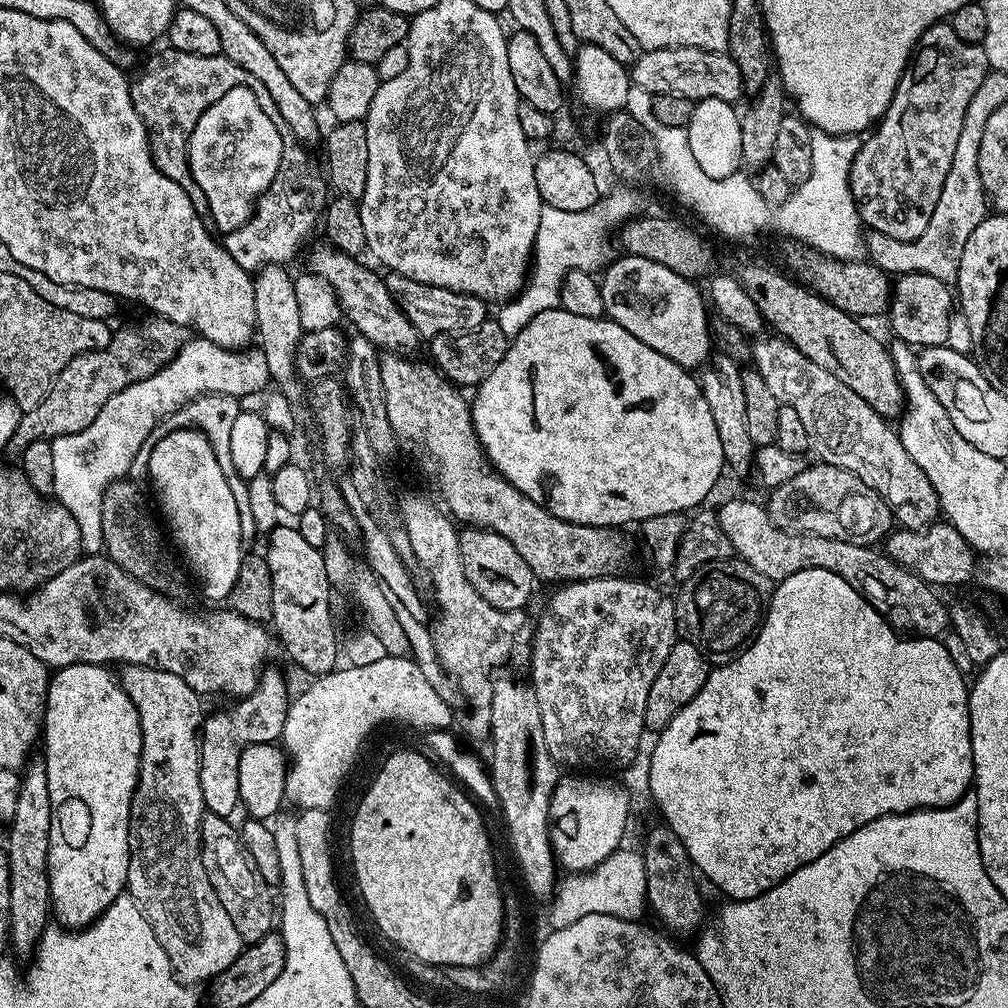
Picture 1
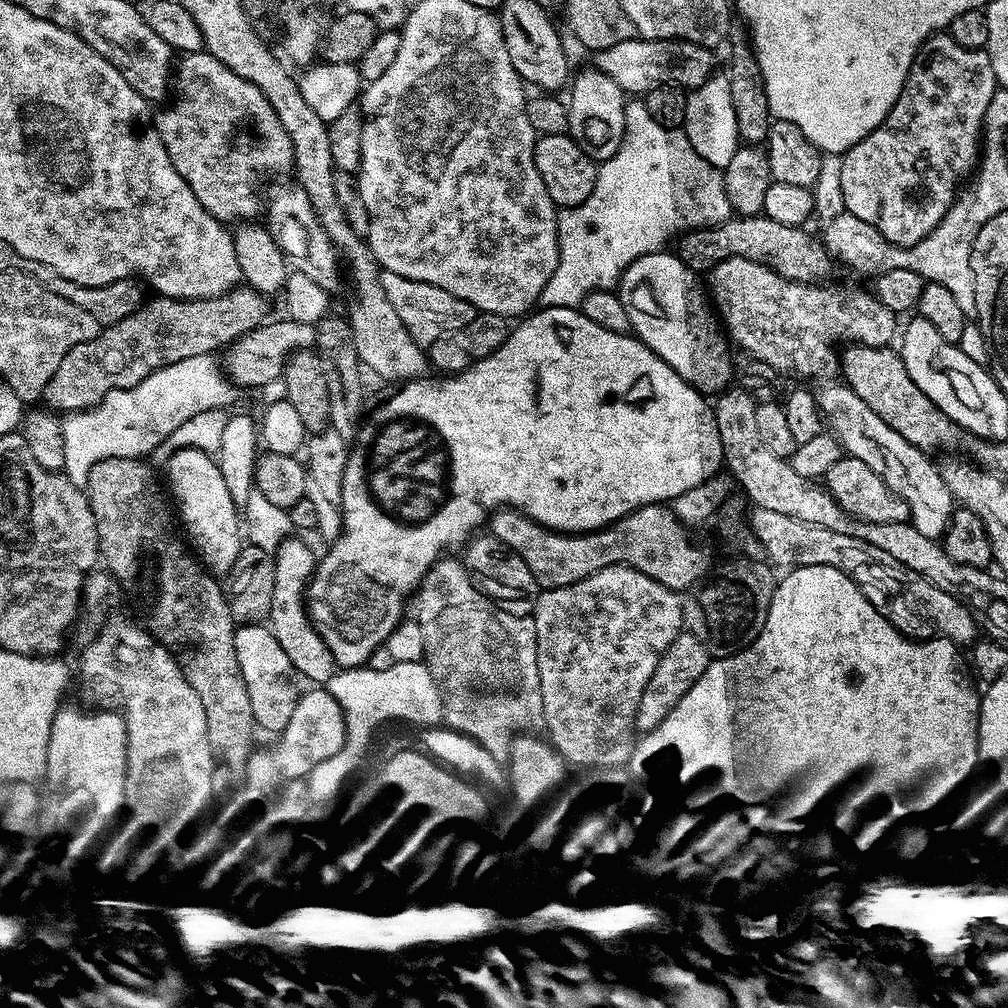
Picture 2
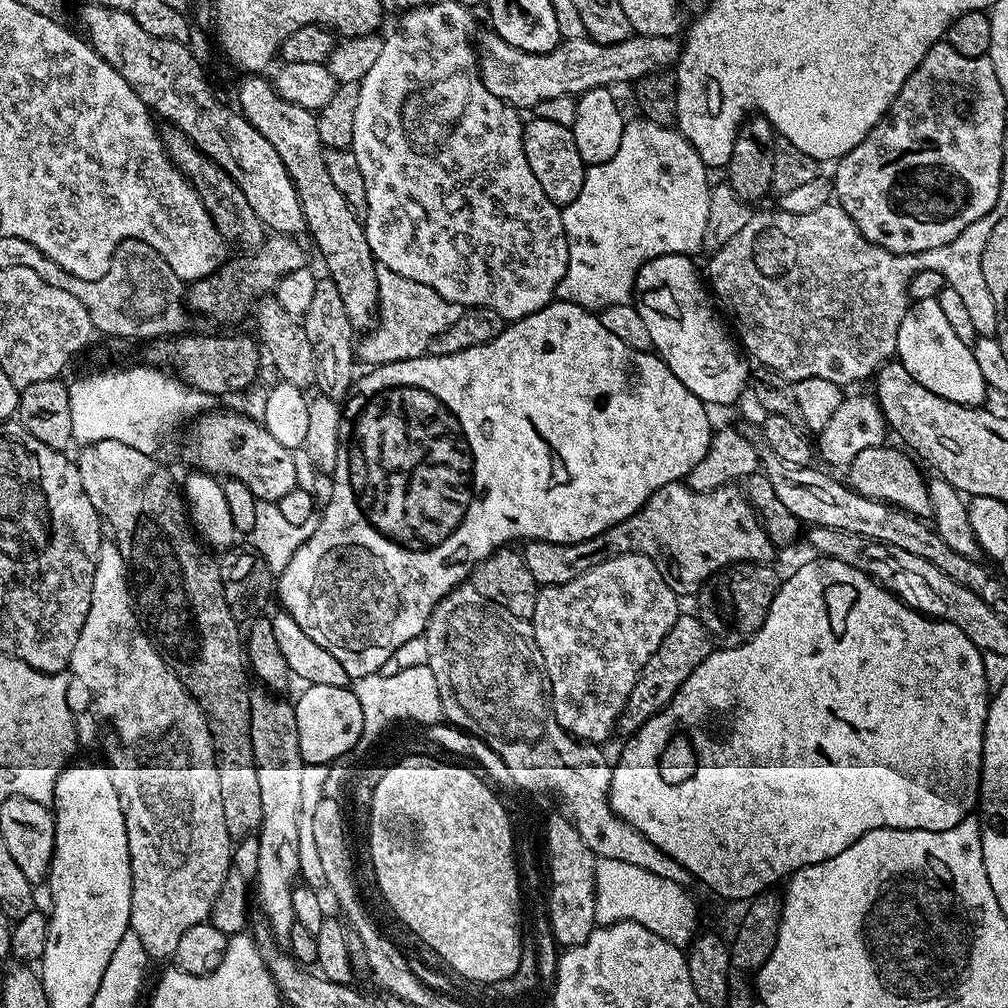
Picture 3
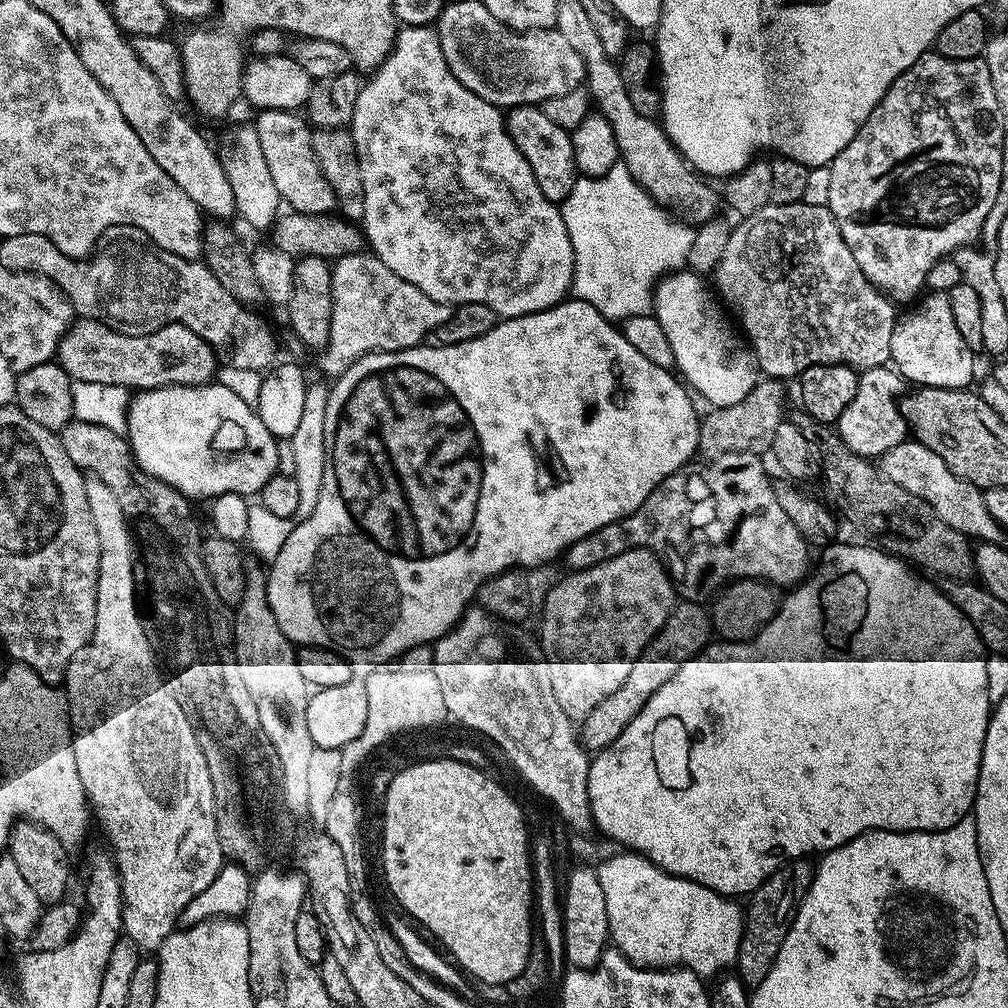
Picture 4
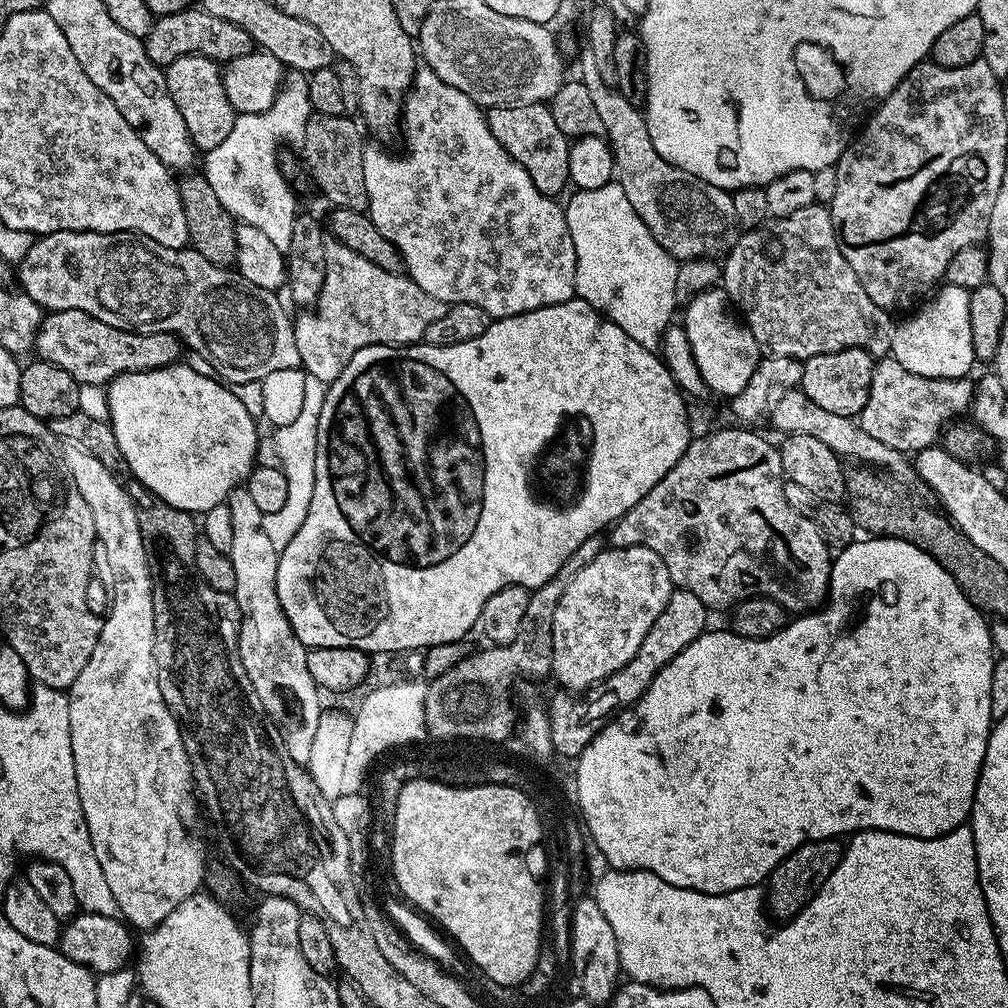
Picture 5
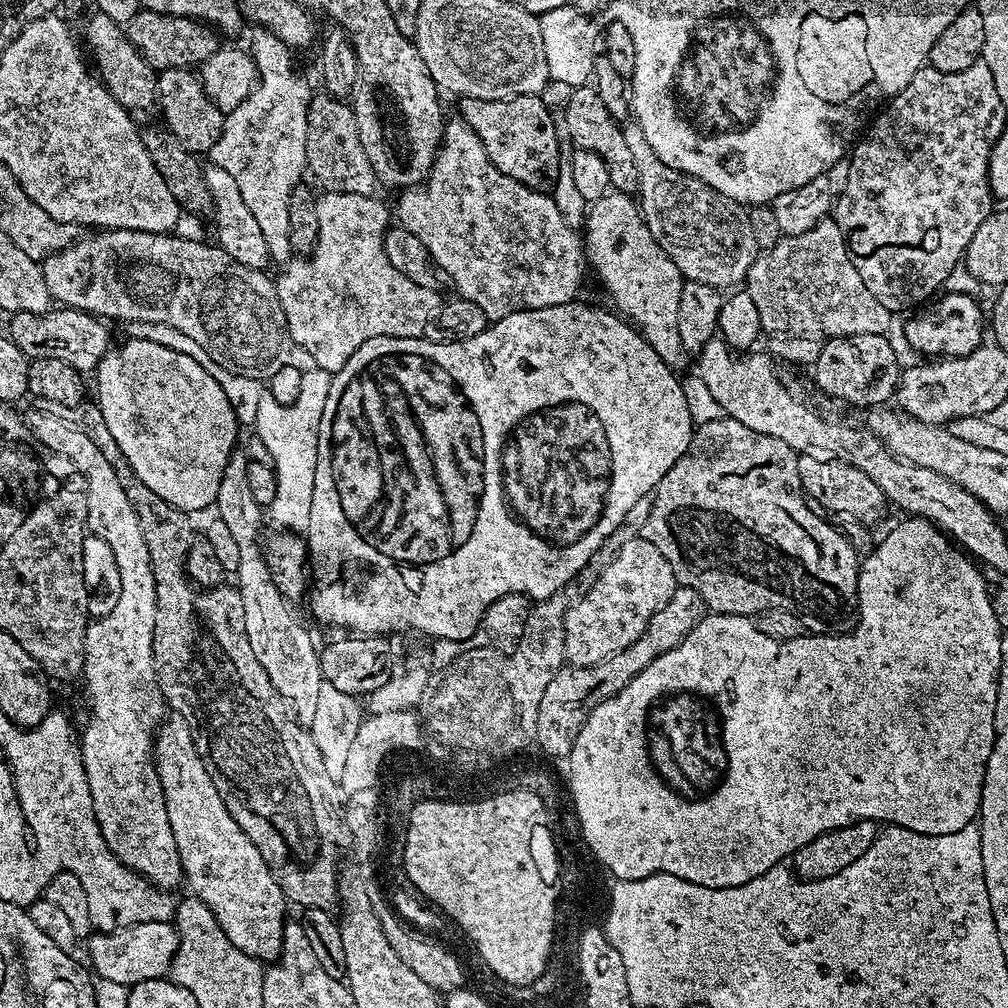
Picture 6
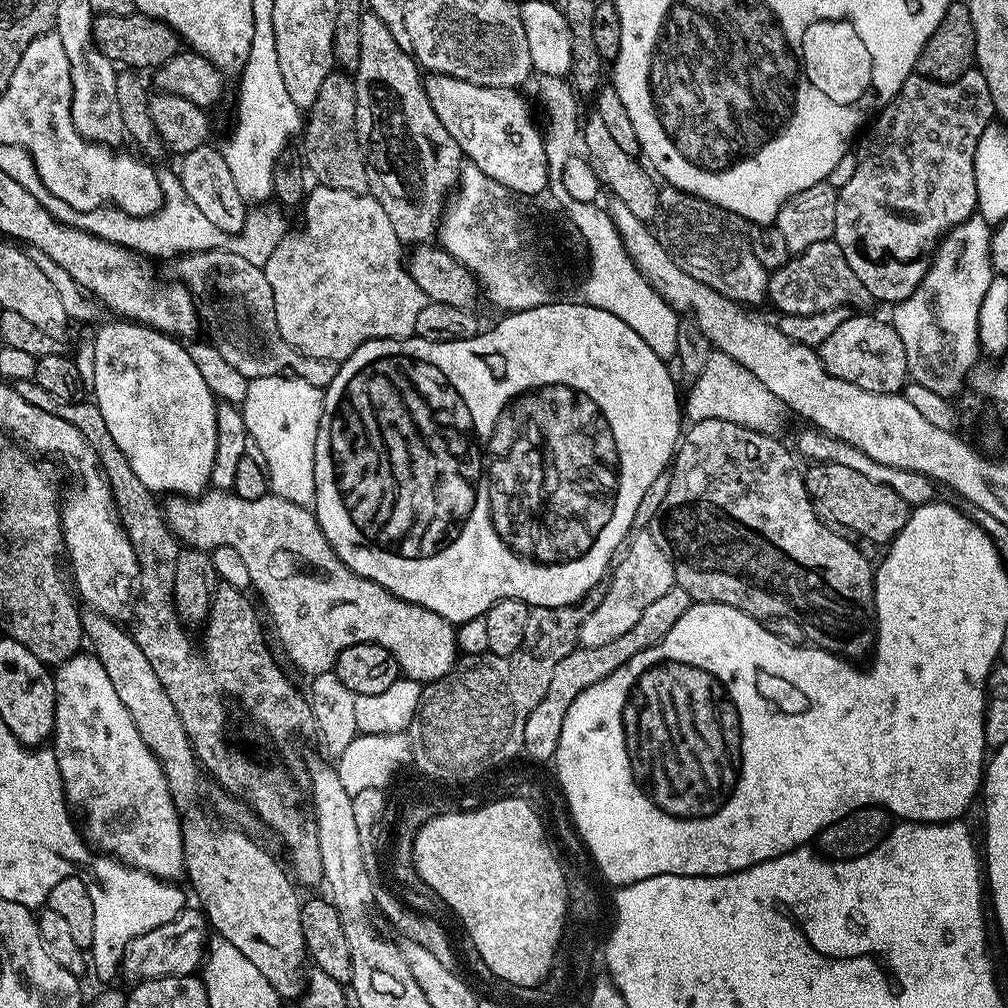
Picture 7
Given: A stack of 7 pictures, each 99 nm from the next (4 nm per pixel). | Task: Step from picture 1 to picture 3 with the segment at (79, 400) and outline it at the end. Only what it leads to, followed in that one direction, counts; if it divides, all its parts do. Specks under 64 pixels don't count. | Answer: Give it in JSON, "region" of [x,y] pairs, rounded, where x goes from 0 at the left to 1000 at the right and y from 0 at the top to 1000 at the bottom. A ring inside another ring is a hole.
{"region":[[[277,232],[267,233],[259,240],[256,248],[249,252],[234,252],[234,255],[223,257],[214,269],[209,270],[207,274],[201,274],[198,278],[189,279],[188,285],[185,290],[185,302],[188,307],[190,306],[198,313],[211,313],[218,321],[230,321],[233,317],[238,317],[242,313],[244,314],[251,309],[251,303],[257,295],[269,291],[273,287],[274,280],[283,274],[285,270],[300,268],[307,265],[306,250],[298,243],[297,237],[289,234],[280,234]]]}

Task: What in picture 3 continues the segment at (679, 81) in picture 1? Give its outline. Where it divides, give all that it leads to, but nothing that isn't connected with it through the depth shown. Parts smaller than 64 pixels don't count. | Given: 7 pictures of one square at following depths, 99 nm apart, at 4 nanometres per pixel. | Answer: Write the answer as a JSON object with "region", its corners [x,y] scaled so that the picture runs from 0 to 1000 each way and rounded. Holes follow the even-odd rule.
{"region":[[[628,34],[624,40],[612,44],[594,44],[585,39],[560,40],[553,48],[545,52],[523,52],[506,46],[497,36],[485,35],[484,52],[477,51],[474,56],[476,80],[482,85],[488,99],[499,99],[501,103],[513,108],[531,108],[534,101],[542,101],[542,97],[558,97],[559,95],[574,96],[577,91],[587,87],[603,87],[607,83],[626,84],[636,79],[641,73],[663,69],[675,58],[677,44],[671,36],[637,36]]]}

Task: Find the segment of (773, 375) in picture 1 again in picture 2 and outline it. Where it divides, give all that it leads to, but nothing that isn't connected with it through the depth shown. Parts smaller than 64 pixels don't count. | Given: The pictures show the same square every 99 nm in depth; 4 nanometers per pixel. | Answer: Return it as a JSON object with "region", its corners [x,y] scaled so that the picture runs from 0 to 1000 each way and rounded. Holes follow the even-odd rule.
{"region":[[[817,379],[813,386],[809,386],[810,401],[813,404],[814,414],[823,424],[825,433],[832,438],[834,445],[840,451],[851,454],[863,462],[869,470],[876,474],[879,482],[888,492],[894,492],[901,500],[903,518],[913,530],[919,534],[932,537],[940,527],[940,519],[944,516],[946,497],[938,478],[935,474],[932,463],[924,460],[922,449],[908,444],[891,427],[883,427],[851,391],[836,379]]]}

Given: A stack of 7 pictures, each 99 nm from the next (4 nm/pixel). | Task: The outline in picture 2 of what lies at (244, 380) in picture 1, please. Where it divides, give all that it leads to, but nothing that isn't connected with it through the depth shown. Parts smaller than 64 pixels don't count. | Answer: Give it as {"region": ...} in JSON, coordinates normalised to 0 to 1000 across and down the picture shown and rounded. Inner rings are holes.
{"region":[[[213,352],[181,355],[169,363],[151,369],[137,383],[115,385],[101,399],[81,409],[68,409],[63,414],[63,434],[65,435],[65,458],[62,465],[74,480],[86,481],[89,466],[105,454],[143,454],[150,450],[158,439],[173,430],[181,420],[187,419],[192,412],[210,406],[226,407],[234,397],[236,386],[220,368]]]}

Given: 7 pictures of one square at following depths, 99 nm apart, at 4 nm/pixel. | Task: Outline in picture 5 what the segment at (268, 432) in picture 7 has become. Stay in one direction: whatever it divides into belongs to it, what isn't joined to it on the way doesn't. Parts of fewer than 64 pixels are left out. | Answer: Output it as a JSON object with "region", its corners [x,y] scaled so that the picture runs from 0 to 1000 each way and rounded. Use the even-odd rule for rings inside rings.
{"region":[[[305,372],[303,375],[303,395],[300,398],[300,409],[287,422],[273,426],[272,438],[278,452],[278,464],[284,470],[284,498],[276,510],[264,510],[262,521],[268,522],[264,528],[272,528],[274,532],[268,536],[288,536],[296,526],[300,526],[300,518],[304,518],[304,506],[308,506],[308,494],[312,494],[312,458],[315,446],[315,411],[319,411],[319,401],[325,390],[324,384],[315,375]]]}

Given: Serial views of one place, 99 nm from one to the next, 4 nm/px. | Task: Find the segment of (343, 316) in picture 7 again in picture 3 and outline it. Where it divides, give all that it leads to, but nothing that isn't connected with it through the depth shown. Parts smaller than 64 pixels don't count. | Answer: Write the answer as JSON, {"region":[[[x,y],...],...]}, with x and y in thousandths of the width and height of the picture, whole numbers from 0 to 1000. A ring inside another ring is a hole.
{"region":[[[378,262],[373,263],[375,278],[375,304],[371,320],[356,334],[351,345],[351,353],[361,363],[399,359],[407,355],[415,355],[425,349],[427,339],[438,327],[450,323],[458,309],[457,303],[438,296],[427,284],[419,284],[419,280],[411,280],[407,276],[399,276],[399,272],[391,272]]]}

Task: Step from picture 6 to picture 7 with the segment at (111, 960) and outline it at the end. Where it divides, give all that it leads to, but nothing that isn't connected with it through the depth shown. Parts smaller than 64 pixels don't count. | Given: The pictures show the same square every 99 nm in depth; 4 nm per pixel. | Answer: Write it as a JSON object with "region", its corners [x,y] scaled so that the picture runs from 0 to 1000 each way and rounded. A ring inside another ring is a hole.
{"region":[[[194,899],[184,900],[177,911],[165,915],[165,919],[157,919],[127,937],[121,951],[122,963],[127,963],[131,974],[166,968],[189,968],[199,959],[207,932],[208,921],[201,904]]]}

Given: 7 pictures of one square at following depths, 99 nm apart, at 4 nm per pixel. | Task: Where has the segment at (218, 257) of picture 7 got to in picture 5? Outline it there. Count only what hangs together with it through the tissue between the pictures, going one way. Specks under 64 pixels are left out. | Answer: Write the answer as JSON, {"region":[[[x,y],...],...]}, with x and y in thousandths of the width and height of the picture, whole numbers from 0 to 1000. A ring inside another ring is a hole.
{"region":[[[46,230],[33,237],[30,248],[18,260],[18,282],[48,310],[81,308],[127,329],[172,330],[189,348],[206,357],[219,378],[230,383],[260,378],[272,367],[298,364],[296,339],[292,339],[290,326],[292,317],[278,303],[277,293],[243,282],[237,270],[205,259],[189,244],[178,249],[162,246],[133,230]]]}

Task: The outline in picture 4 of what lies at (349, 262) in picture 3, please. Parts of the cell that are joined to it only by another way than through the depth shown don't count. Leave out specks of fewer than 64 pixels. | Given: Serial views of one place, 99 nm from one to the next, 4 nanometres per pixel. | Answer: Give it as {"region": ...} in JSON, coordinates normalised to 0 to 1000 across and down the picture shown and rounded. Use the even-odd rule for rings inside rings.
{"region":[[[258,109],[253,114],[252,126],[258,135],[264,165],[272,177],[272,185],[276,185],[279,199],[289,209],[300,212],[323,214],[332,211],[335,206],[333,193],[315,165],[315,157],[312,157],[311,128],[304,122],[303,116],[293,110],[276,109]]]}

